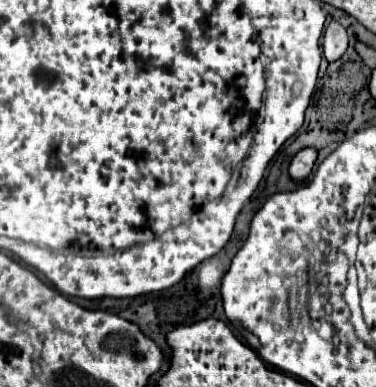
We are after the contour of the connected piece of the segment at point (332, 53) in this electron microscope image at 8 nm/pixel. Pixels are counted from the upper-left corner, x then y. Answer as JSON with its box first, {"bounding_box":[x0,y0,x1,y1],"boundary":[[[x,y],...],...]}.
{"bounding_box":[323,21,347,63],"boundary":[[[331,21],[325,31],[325,37],[323,37],[323,53],[325,53],[327,61],[333,63],[333,61],[341,59],[345,51],[347,51],[347,31],[343,29],[341,23]]]}

